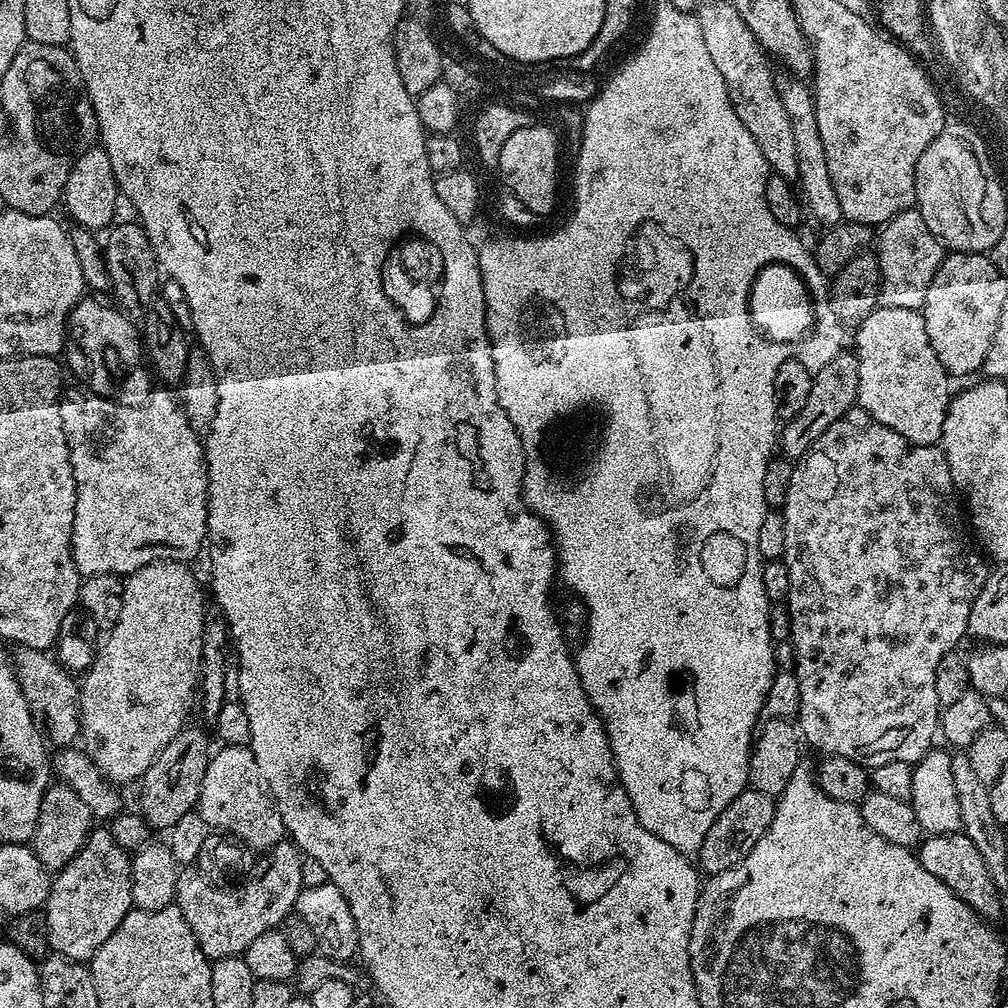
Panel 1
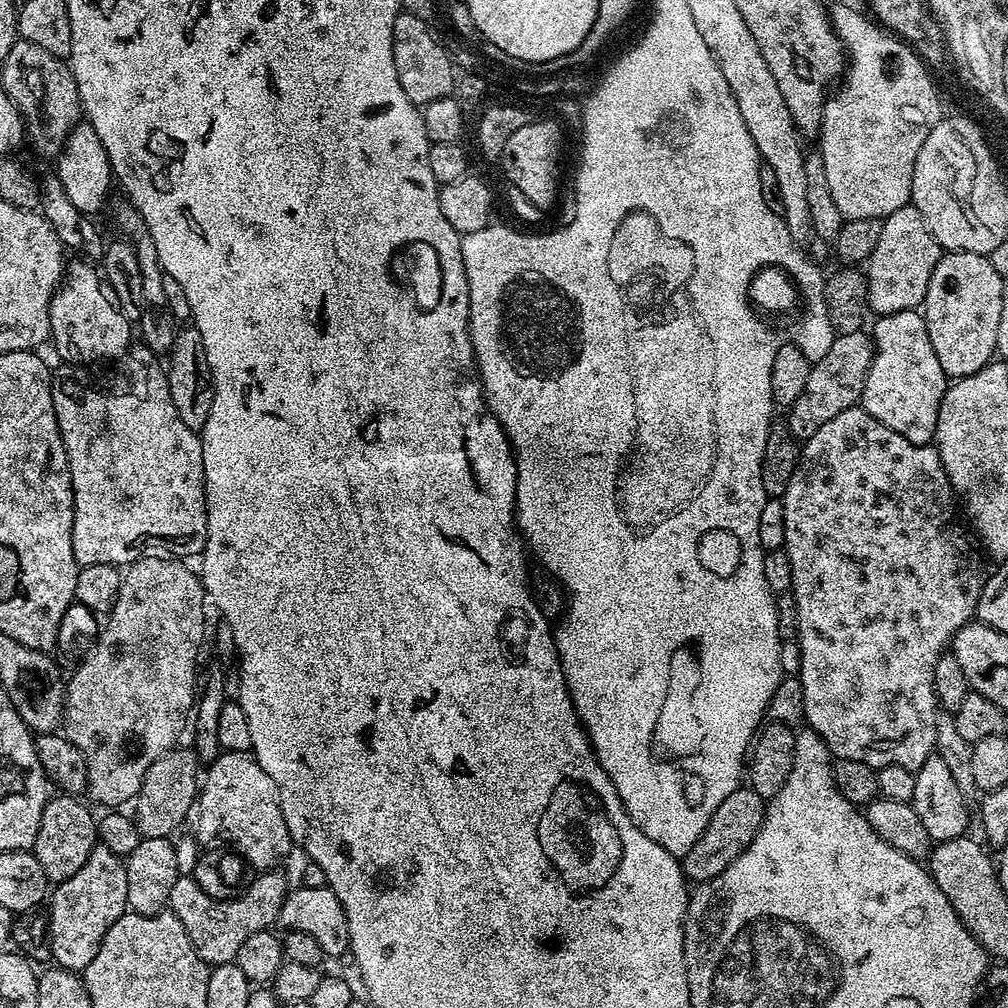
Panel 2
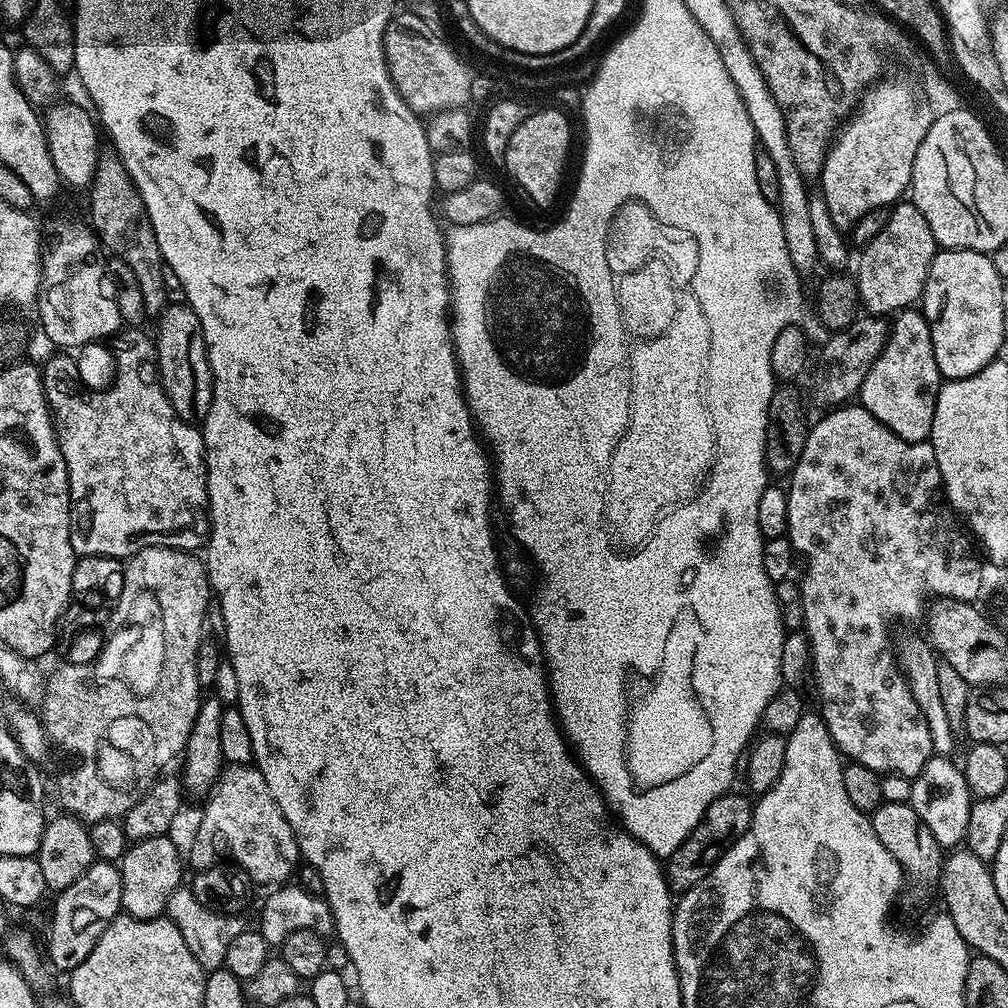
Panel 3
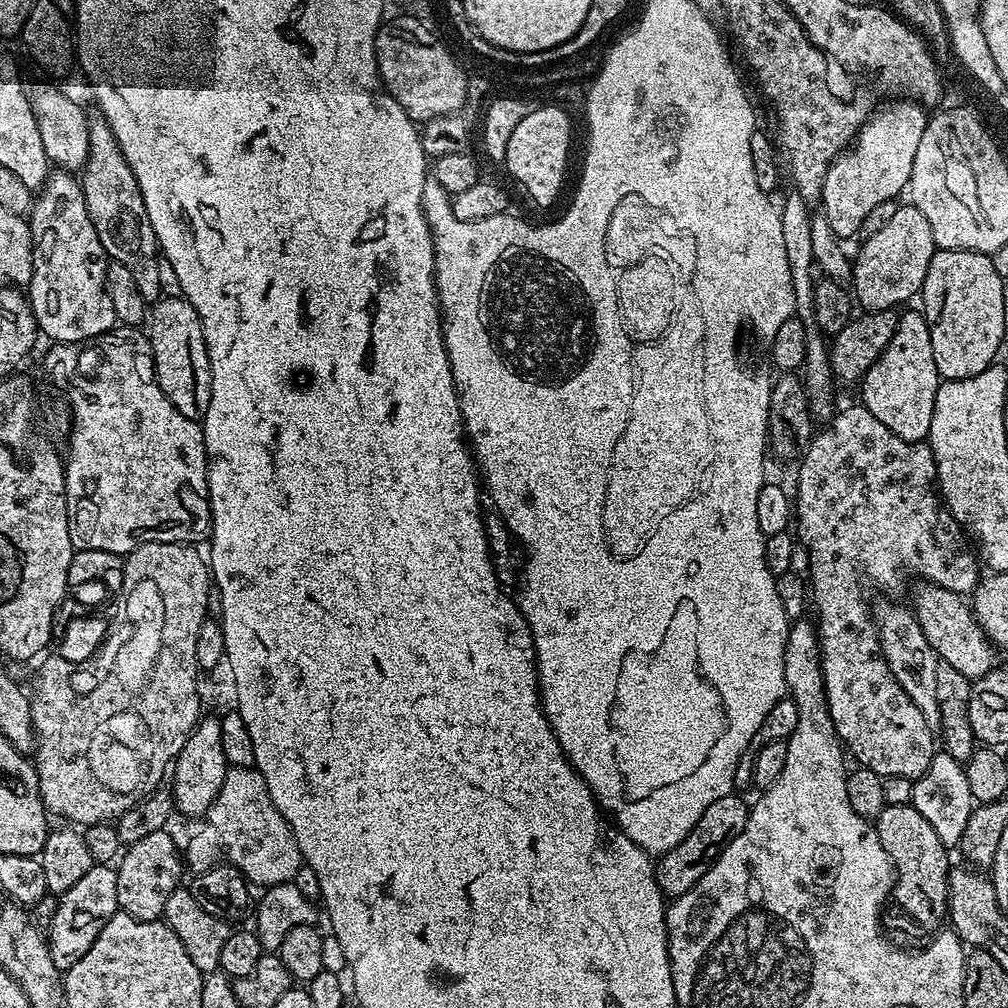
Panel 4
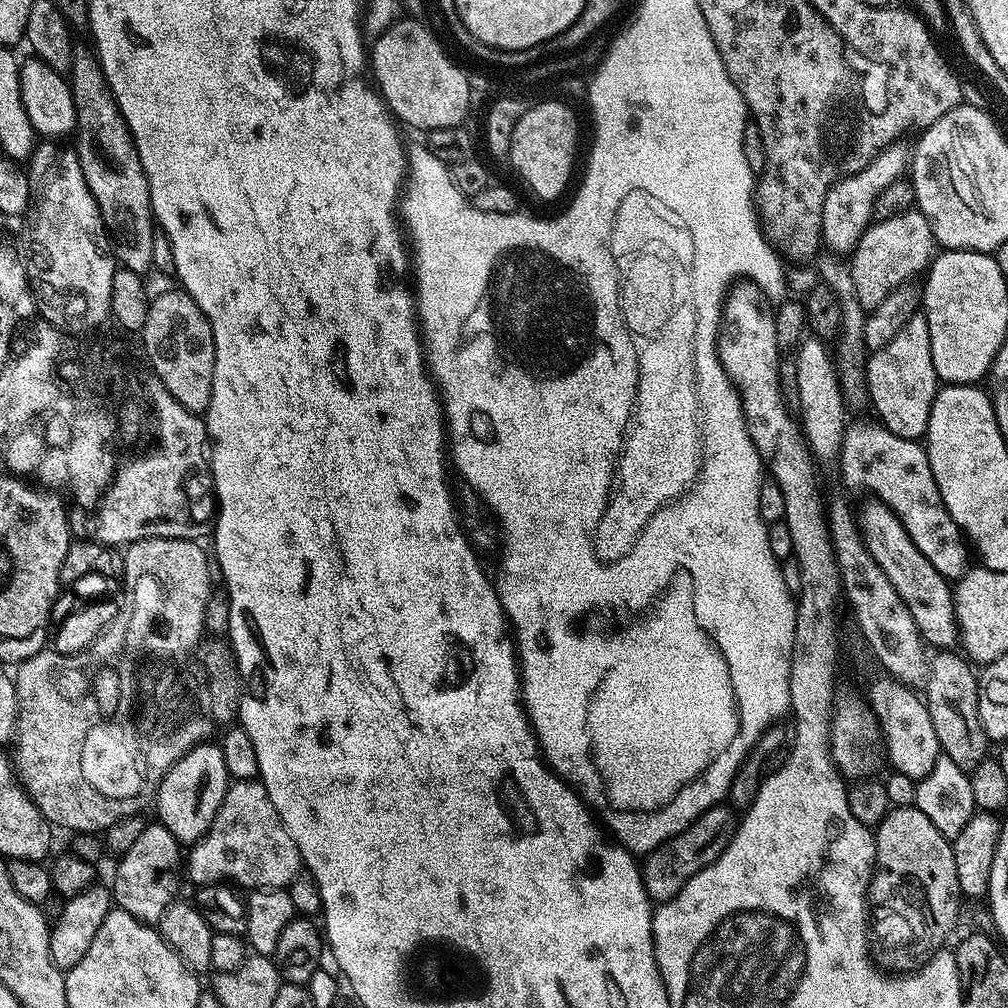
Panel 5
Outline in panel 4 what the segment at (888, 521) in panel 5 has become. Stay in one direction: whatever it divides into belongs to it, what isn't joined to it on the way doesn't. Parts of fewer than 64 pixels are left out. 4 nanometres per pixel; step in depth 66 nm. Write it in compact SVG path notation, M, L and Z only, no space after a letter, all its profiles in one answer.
M920 582L912 596L910 607L916 614L918 626L922 626L922 634L926 634L926 642L930 642L941 661L954 666L958 674L979 678L996 667L997 649L976 621L971 603L961 593L940 588L931 582Z

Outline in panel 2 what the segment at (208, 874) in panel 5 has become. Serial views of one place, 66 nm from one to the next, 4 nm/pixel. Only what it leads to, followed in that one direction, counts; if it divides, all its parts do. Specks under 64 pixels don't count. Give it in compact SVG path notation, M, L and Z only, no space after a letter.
M221 751L207 768L208 773L205 776L203 773L198 788L198 811L195 813L196 840L201 849L212 850L217 845L229 844L236 848L237 857L245 856L256 870L280 866L294 845L270 774L262 770L251 752Z

